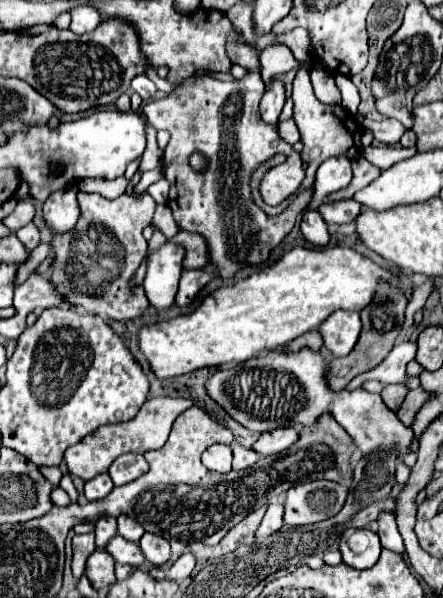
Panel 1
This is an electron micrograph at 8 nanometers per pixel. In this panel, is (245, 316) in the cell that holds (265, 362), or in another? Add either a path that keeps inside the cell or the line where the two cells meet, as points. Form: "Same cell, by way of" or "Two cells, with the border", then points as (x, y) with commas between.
Two cells, with the border (215, 368), (217, 366), (247, 361), (249, 358), (265, 352), (265, 350), (286, 347)

